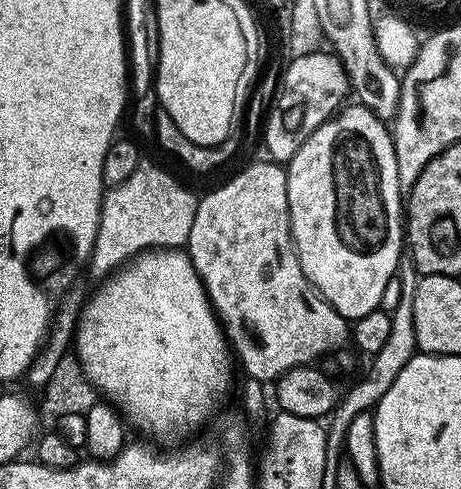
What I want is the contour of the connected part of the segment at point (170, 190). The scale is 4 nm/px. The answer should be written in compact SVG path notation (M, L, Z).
M140 162L120 186L103 192L100 228L97 229L93 253L88 257L91 273L96 279L107 278L141 251L185 246L196 219L198 200L197 194L182 186L160 166Z

